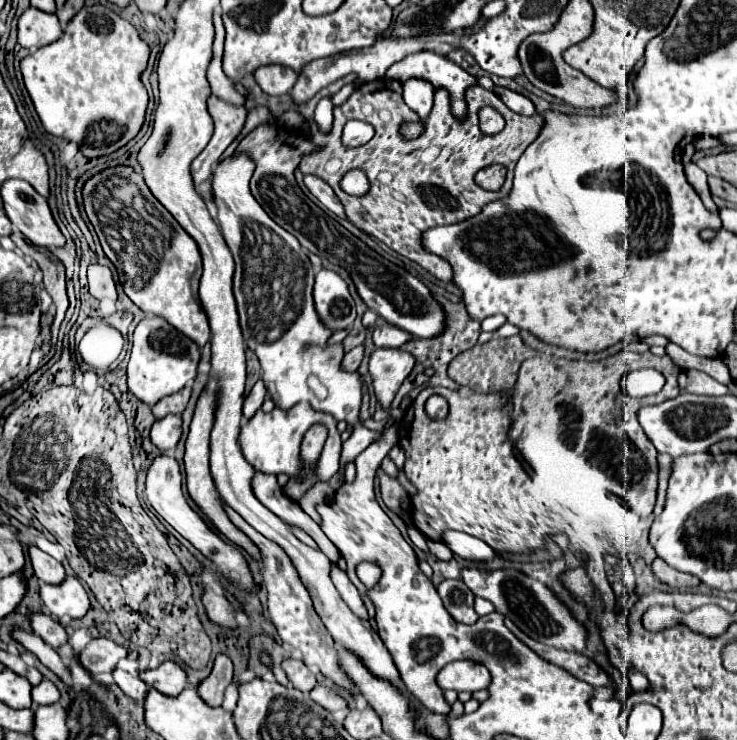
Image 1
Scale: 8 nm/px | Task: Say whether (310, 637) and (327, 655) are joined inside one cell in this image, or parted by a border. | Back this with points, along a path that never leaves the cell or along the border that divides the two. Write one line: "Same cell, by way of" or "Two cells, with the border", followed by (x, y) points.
Same cell, by way of (316, 648)

